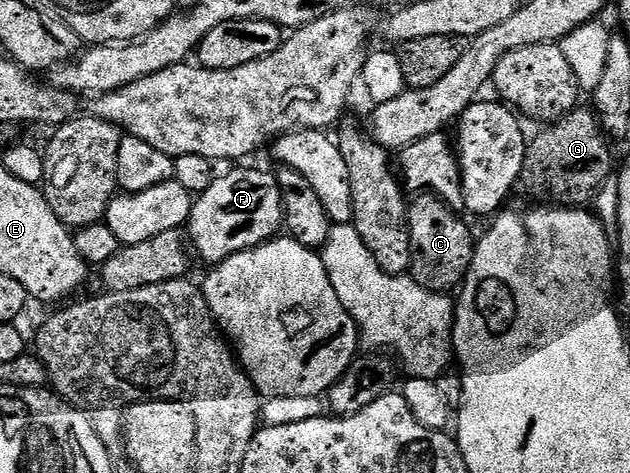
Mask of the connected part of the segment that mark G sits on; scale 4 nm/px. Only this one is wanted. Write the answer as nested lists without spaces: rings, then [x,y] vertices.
[[[576,108],[570,114],[564,115],[558,122],[549,123],[545,128],[539,129],[542,131],[535,138],[533,135],[529,139],[520,186],[521,189],[526,189],[532,197],[542,198],[538,200],[555,198],[555,200],[550,200],[566,208],[586,208],[593,203],[594,197],[597,196],[604,184],[604,180],[608,180],[612,176],[613,170],[610,169],[614,166],[614,158],[610,155],[609,144],[611,145],[611,143],[608,141],[608,135],[602,129],[602,123],[598,121],[598,116],[593,109],[582,109]]]

